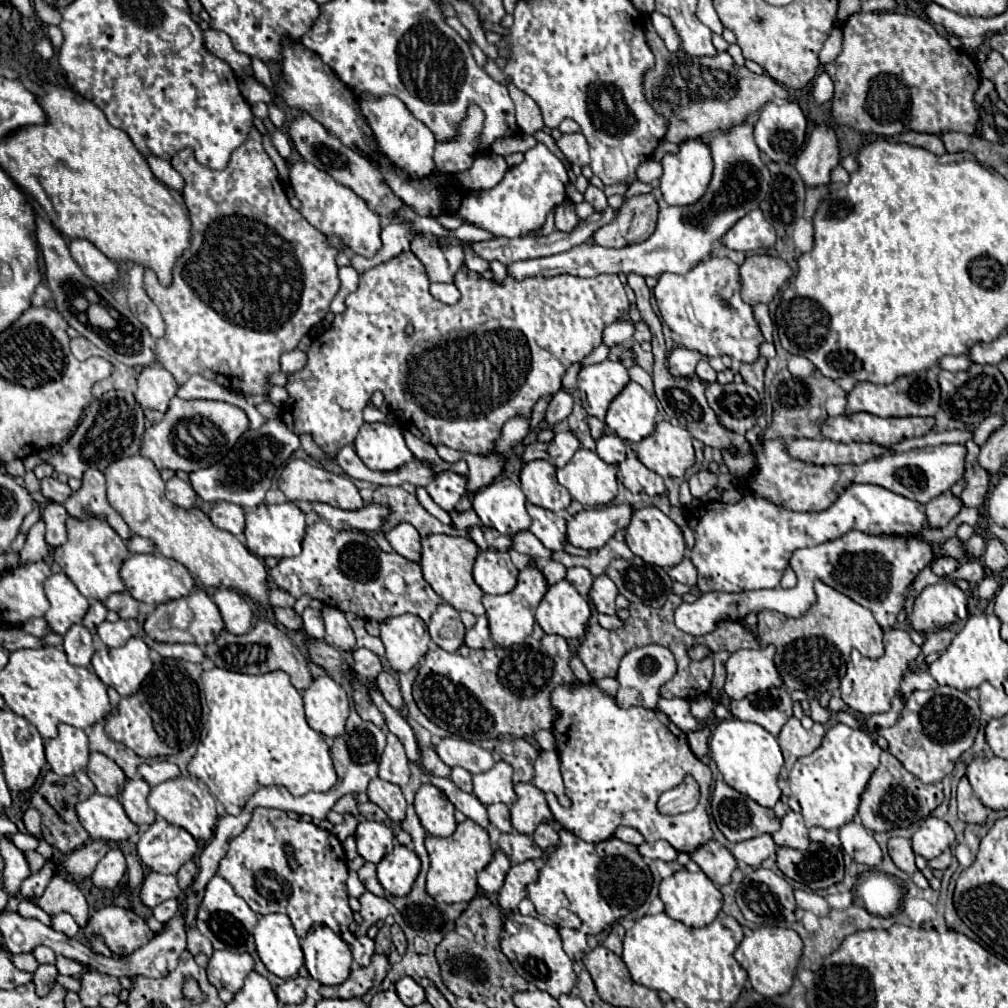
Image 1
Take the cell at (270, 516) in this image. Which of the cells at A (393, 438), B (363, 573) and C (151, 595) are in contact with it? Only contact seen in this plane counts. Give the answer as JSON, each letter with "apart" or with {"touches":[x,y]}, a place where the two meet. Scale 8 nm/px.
{"A":"apart","B":{"touches":[300,545]},"C":"apart"}

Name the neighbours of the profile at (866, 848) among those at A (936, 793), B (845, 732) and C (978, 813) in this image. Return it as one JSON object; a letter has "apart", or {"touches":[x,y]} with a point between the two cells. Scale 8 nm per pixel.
{"A":{"touches":[863,826]},"B":{"touches":[845,823]},"C":"apart"}

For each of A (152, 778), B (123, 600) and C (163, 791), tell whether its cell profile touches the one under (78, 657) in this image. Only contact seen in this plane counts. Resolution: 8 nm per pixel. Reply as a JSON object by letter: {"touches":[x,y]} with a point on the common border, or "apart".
{"A":"apart","B":"apart","C":"apart"}

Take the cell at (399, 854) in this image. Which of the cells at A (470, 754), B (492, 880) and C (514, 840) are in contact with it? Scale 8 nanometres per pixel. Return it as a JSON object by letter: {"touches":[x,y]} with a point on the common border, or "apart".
{"A":"apart","B":"apart","C":"apart"}

